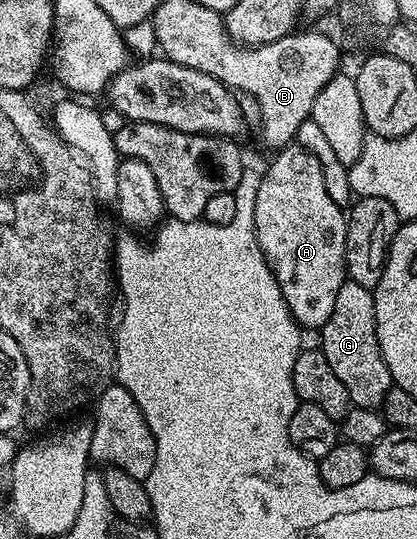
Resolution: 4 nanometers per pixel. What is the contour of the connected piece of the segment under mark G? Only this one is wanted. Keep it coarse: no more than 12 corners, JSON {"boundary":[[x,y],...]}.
{"boundary":[[344,281],[318,348],[349,403],[380,410],[394,383],[372,291]]}

